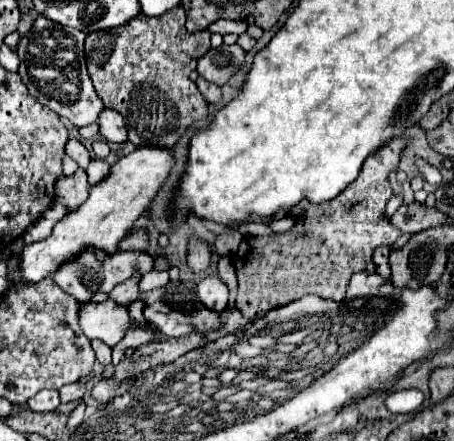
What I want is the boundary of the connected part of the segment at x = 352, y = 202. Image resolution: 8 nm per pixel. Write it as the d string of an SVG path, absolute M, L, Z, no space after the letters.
M391 139L365 159L359 177L333 201L319 205L301 201L289 209L287 217L303 219L303 225L293 225L285 233L247 237L243 241L235 255L239 275L235 309L247 321L259 321L271 309L289 305L309 293L343 301L347 283L355 271L375 271L371 261L373 251L381 245L391 245L401 235L385 215L385 203L391 197L389 173L397 169L401 151L403 139Z

